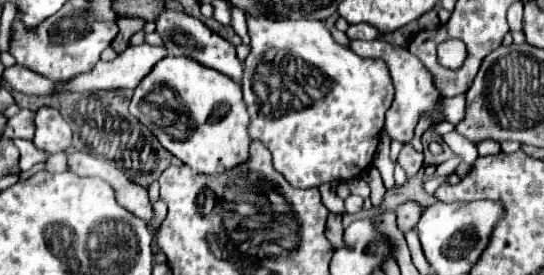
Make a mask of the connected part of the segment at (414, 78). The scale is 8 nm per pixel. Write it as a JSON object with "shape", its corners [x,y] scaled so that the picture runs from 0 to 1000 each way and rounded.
{"shape":[[[653,145],[653,153],[645,153],[645,182],[664,211],[700,211],[711,233],[722,305],[726,305],[726,364],[708,415],[708,473],[722,509],[748,524],[759,502],[759,473],[763,473],[770,429],[781,415],[792,415],[814,356],[811,335],[796,305],[796,269],[785,262],[785,247],[774,233],[774,218],[756,204],[756,189],[748,175],[722,167],[708,145],[686,145],[686,153]]]}

